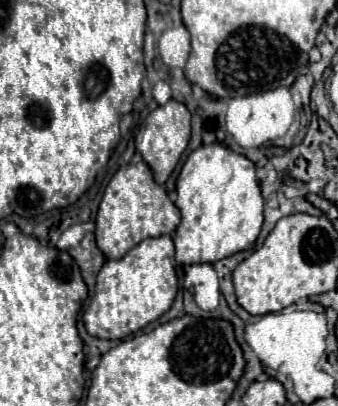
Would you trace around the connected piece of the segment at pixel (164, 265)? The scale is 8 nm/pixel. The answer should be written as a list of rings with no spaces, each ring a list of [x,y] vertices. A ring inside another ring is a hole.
[[[170,235],[144,239],[132,247],[122,259],[106,261],[96,277],[96,293],[90,299],[82,319],[92,337],[124,339],[148,323],[164,315],[178,291],[178,277],[174,269],[174,243]]]

